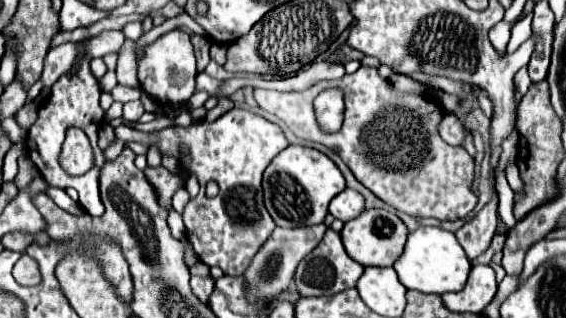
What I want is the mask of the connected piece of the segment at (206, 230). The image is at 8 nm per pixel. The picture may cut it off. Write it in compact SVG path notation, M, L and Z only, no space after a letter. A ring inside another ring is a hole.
M232 108L216 122L194 122L190 128L164 128L158 132L138 132L126 124L116 127L116 140L104 150L104 158L110 162L121 153L129 141L140 140L158 144L162 154L174 154L178 144L190 148L190 170L196 172L200 182L200 192L194 200L184 206L184 226L186 238L192 242L192 234L200 240L198 258L208 266L218 266L226 276L242 276L242 272L252 262L258 248L268 240L276 228L272 216L262 202L262 172L270 160L288 146L280 126L268 122L266 118L250 112ZM208 180L214 180L220 186L216 198L206 198L204 188Z

